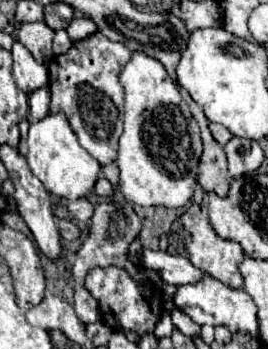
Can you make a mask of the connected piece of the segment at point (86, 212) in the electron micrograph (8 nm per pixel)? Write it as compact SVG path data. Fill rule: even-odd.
M59 199L59 203L63 203L63 205L71 211L71 217L73 217L75 221L89 223L91 217L93 217L93 205L91 205L87 199L77 199L77 201L65 201L65 199Z

